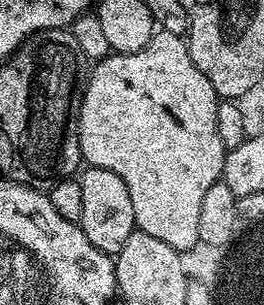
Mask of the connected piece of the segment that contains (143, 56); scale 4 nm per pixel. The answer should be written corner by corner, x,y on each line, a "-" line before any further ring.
157,31
141,47
132,53
112,52
94,62
91,78
81,89
79,108
79,146
83,161
93,169
108,169
113,175
121,175
125,187
129,187
129,199
133,199
135,228
169,243
169,247
188,251
198,242
197,222
201,216
201,202
205,191
213,187
223,176
225,150
221,135
217,135
217,107
219,93
201,75
197,63
189,55
189,47
183,37

